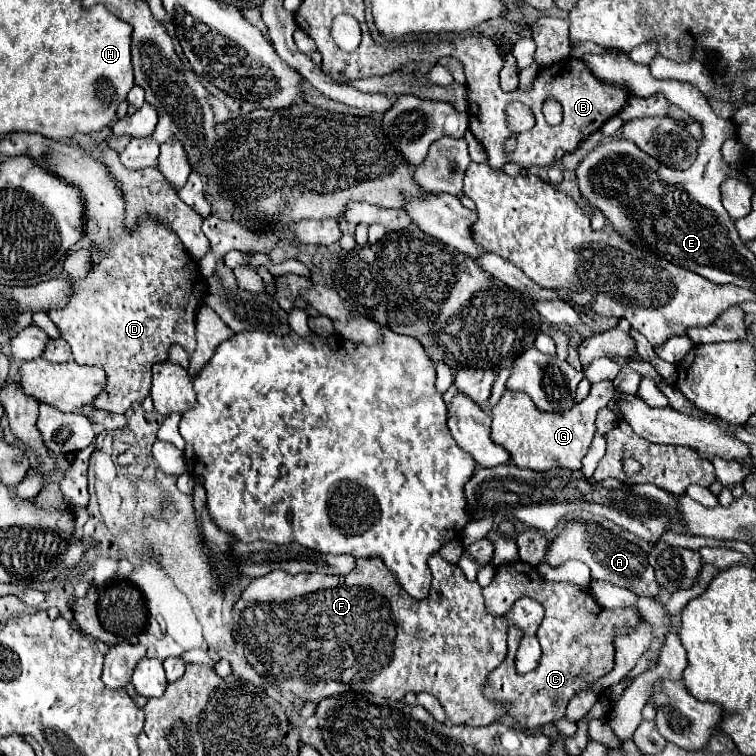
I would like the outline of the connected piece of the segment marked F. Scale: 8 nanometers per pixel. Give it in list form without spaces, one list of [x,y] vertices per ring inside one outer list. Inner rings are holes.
[[[433,554],[428,566],[432,583],[431,592],[425,600],[415,600],[411,596],[405,600],[395,576],[379,558],[359,558],[357,570],[347,576],[289,576],[283,570],[271,572],[251,580],[243,590],[241,600],[233,608],[233,636],[245,648],[245,654],[257,654],[259,664],[269,668],[269,674],[261,676],[271,678],[273,684],[279,684],[283,692],[291,694],[297,710],[301,710],[305,702],[317,704],[345,692],[369,692],[393,700],[401,700],[407,692],[429,692],[441,702],[453,724],[487,726],[509,712],[509,706],[503,706],[493,698],[485,698],[483,694],[487,676],[505,660],[507,629],[517,626],[524,632],[516,653],[516,668],[520,674],[526,674],[538,666],[541,657],[536,631],[544,618],[544,608],[537,601],[525,597],[516,601],[507,615],[493,616],[485,608],[481,586],[477,582],[469,582],[457,564]]]

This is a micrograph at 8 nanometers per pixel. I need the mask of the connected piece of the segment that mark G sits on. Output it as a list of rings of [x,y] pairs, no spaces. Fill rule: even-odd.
[[[611,380],[599,382],[591,386],[591,392],[585,400],[577,402],[569,414],[541,414],[533,408],[533,402],[527,394],[507,390],[501,396],[501,402],[493,408],[493,422],[491,422],[491,440],[497,446],[503,446],[515,466],[529,468],[535,472],[545,472],[553,466],[579,470],[581,460],[587,454],[591,438],[595,434],[595,418],[597,412],[607,406],[609,398],[613,398],[615,390]]]

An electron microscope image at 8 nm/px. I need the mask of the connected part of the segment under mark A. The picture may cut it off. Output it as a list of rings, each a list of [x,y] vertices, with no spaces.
[[[569,522],[565,526],[565,530],[549,544],[545,564],[553,566],[553,562],[563,564],[567,560],[581,560],[583,564],[587,564],[591,568],[591,578],[593,580],[605,580],[609,584],[623,586],[623,588],[627,588],[627,590],[631,590],[639,596],[651,596],[651,598],[661,596],[663,588],[655,580],[653,568],[649,568],[647,554],[639,546],[635,546],[631,542],[625,542],[623,538],[619,538],[615,534],[609,534],[601,526]]]

